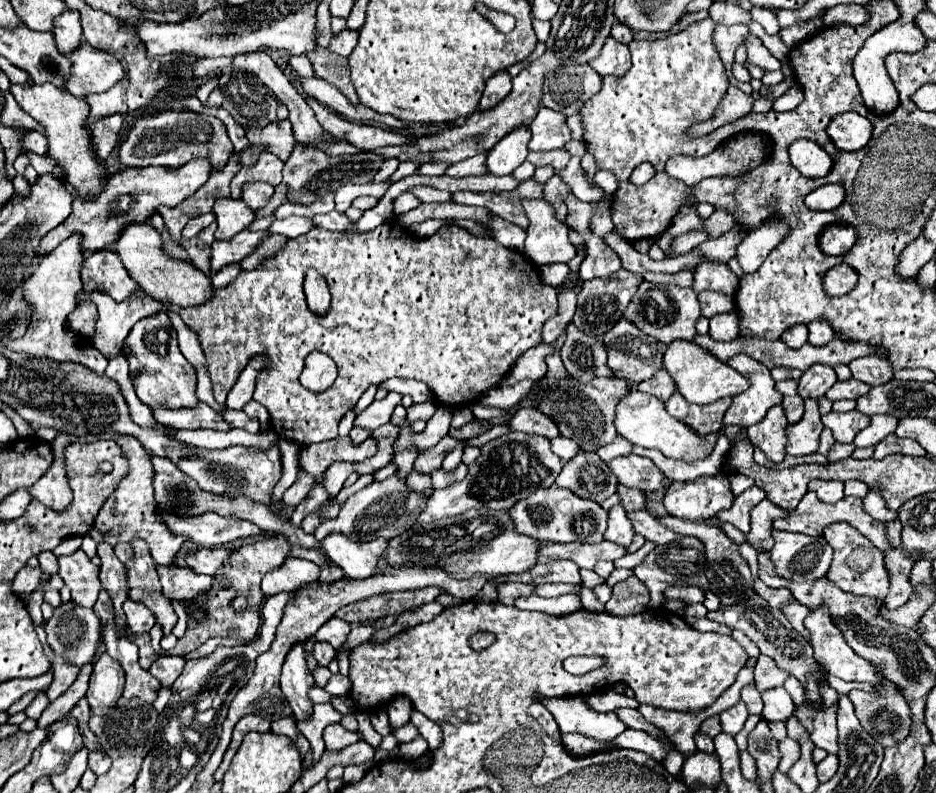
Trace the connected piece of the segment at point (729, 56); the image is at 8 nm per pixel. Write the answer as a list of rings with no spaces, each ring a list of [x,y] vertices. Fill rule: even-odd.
[[[718,24],[716,30],[714,30],[714,44],[716,44],[716,48],[718,48],[718,54],[720,54],[722,62],[724,62],[724,68],[726,68],[726,74],[728,74],[730,84],[734,84],[734,86],[742,88],[746,94],[750,94],[750,92],[752,92],[750,84],[742,84],[742,82],[738,82],[738,80],[732,76],[734,52],[736,52],[736,48],[744,42],[746,34],[750,34],[750,32],[748,32],[748,26],[744,26],[744,24],[736,24],[736,26]]]

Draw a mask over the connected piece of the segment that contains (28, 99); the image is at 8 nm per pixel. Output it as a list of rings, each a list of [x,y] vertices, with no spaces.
[[[28,80],[26,84],[12,84],[10,92],[24,112],[46,126],[46,138],[50,144],[48,156],[58,160],[58,166],[66,170],[68,182],[76,188],[78,196],[94,198],[94,194],[98,194],[100,186],[106,182],[106,170],[104,164],[94,156],[94,150],[90,150],[90,130],[84,128],[84,120],[90,110],[86,106],[86,100],[70,96],[68,90],[58,90],[58,86],[50,82],[44,86],[36,86]]]

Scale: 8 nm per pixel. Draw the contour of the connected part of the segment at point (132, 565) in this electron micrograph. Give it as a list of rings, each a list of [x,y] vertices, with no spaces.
[[[134,540],[132,546],[136,550],[136,556],[126,564],[130,598],[148,606],[156,614],[156,622],[164,628],[164,634],[168,636],[178,618],[174,614],[170,600],[162,594],[160,580],[158,580],[158,574],[156,574],[156,564],[150,556],[146,542]]]

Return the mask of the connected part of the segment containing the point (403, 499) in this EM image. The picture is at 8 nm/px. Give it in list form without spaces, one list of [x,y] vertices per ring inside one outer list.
[[[388,476],[386,480],[372,482],[364,490],[350,496],[342,504],[340,516],[336,520],[322,522],[314,530],[314,536],[316,536],[316,540],[322,540],[330,532],[342,532],[342,534],[350,536],[352,540],[362,540],[362,542],[376,540],[376,538],[394,538],[398,534],[404,534],[414,524],[414,518],[418,518],[418,510],[422,510],[422,506],[426,506],[432,492],[434,492],[434,488],[426,490],[426,494],[414,494],[414,490],[406,490],[404,480],[400,480],[398,476]]]

